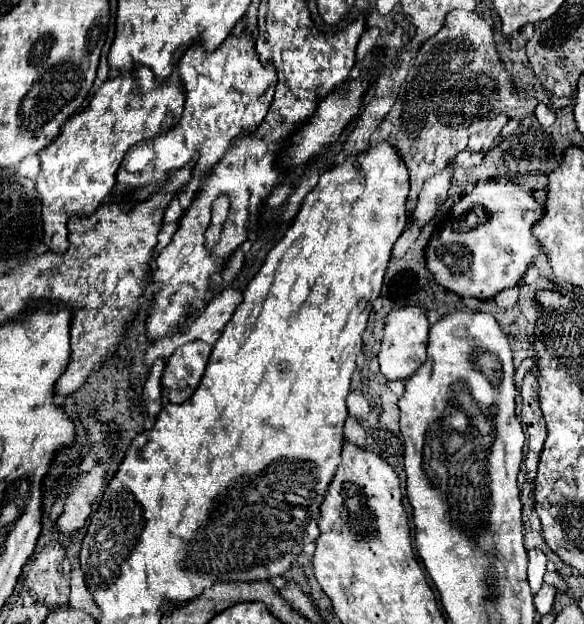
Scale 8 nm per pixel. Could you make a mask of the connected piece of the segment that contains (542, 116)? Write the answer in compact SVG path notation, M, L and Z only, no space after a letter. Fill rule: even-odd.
M539 103L534 113L542 128L548 128L556 120L555 111L544 103Z

